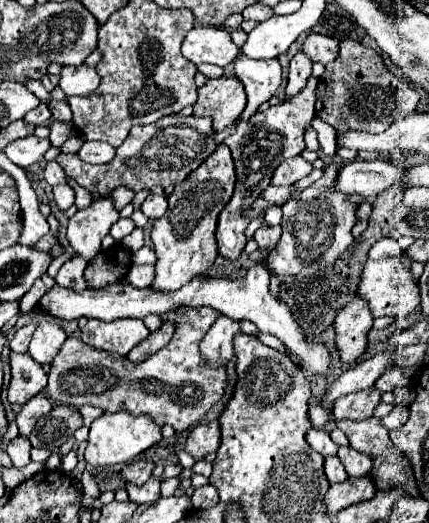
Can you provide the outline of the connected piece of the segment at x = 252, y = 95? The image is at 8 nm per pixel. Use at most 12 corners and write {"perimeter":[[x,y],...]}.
{"perimeter":[[245,55],[235,61],[251,119],[281,85],[277,59],[257,61]]}

